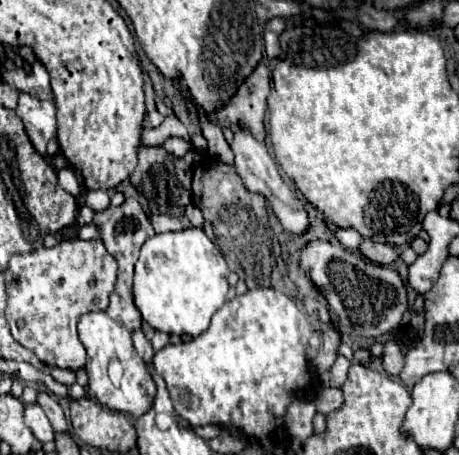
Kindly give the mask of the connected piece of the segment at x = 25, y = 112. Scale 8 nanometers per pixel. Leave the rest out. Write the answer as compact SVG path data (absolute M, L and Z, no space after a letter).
M20 93L16 115L24 121L26 133L40 155L46 155L47 143L56 137L56 107L52 101L40 101Z

